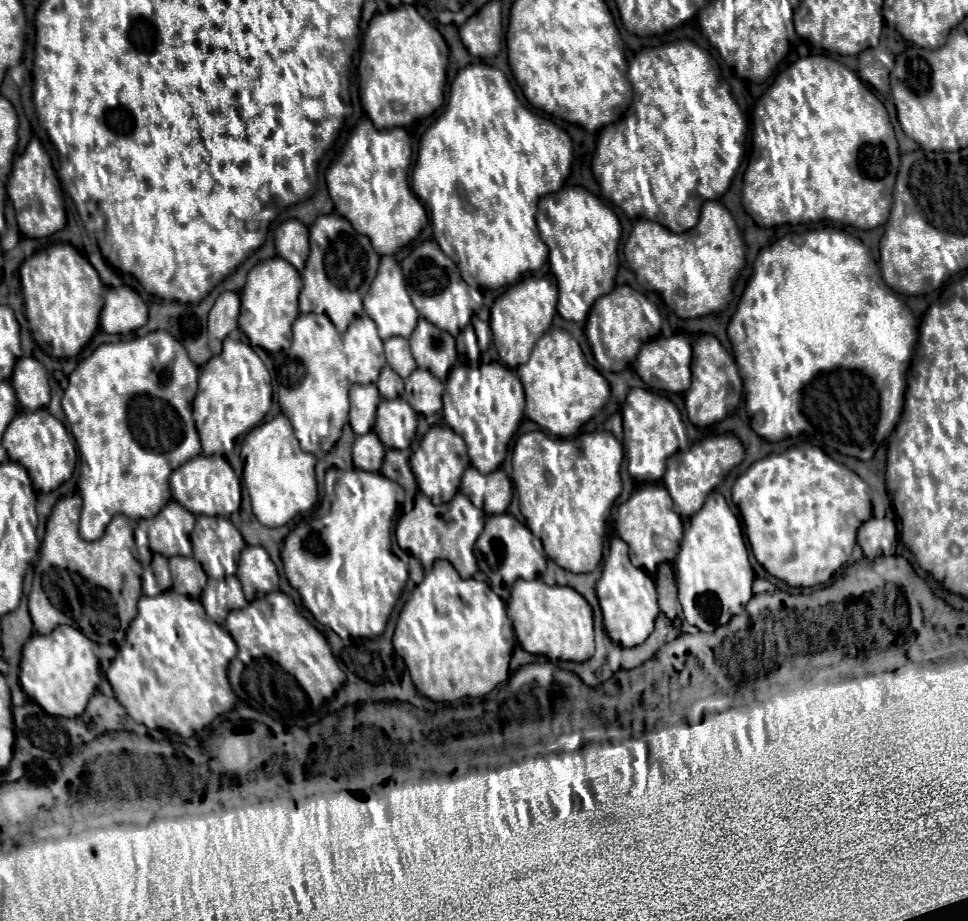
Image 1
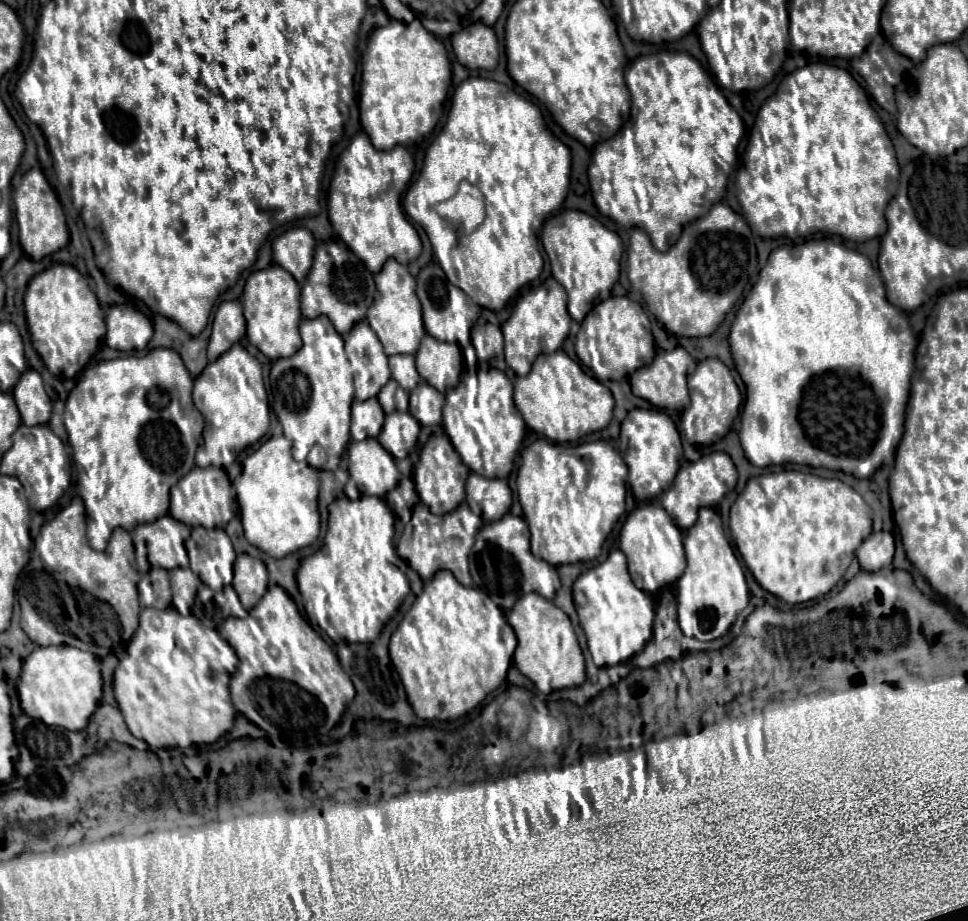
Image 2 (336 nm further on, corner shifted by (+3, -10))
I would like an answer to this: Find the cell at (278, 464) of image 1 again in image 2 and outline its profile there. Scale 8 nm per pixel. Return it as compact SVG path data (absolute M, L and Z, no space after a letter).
M273 436L263 442L251 456L243 460L243 474L235 482L237 500L241 506L241 520L245 528L245 538L267 552L273 558L283 558L303 546L309 546L319 536L319 510L317 510L317 494L319 494L319 472L311 468L307 462L297 462L291 456L291 442L285 436Z

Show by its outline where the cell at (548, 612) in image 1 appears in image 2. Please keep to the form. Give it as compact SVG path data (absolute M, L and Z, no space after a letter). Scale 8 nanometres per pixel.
M525 594L515 602L513 610L507 612L507 622L519 640L513 654L515 666L537 686L539 692L549 694L551 690L581 686L585 682L585 658L571 620L551 600L539 594Z

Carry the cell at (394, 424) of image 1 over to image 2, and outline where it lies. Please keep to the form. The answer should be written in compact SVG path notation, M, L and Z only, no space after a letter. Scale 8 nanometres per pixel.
M393 412L385 416L385 424L377 440L395 458L407 458L419 436L419 422L409 412Z

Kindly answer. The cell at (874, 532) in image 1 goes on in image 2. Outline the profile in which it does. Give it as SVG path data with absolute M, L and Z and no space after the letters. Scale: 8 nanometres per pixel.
M877 532L865 538L865 542L857 550L857 558L863 570L877 572L883 566L891 564L893 550L895 550L893 536L889 532Z

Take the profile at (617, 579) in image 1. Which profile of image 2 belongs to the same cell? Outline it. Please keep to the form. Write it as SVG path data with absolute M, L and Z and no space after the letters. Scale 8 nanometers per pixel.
M611 550L609 558L605 562L601 562L599 566L591 568L589 572L581 574L575 580L573 602L575 602L581 626L585 630L587 646L589 646L589 652L593 656L595 666L613 666L613 664L619 664L619 662L627 662L633 654L641 652L651 638L653 616L655 616L653 598L647 592L635 588L635 584L631 582L631 576L627 572L627 558L625 558L625 554L621 554L621 550Z

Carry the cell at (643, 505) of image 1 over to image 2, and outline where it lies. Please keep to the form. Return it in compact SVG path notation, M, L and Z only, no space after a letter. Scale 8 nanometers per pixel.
M645 504L645 506L635 508L627 516L621 528L619 540L621 540L619 546L629 560L631 578L635 586L643 592L653 594L665 584L673 584L681 576L681 570L685 570L685 552L681 546L681 532L673 524L669 514L665 514L665 508L661 506Z

